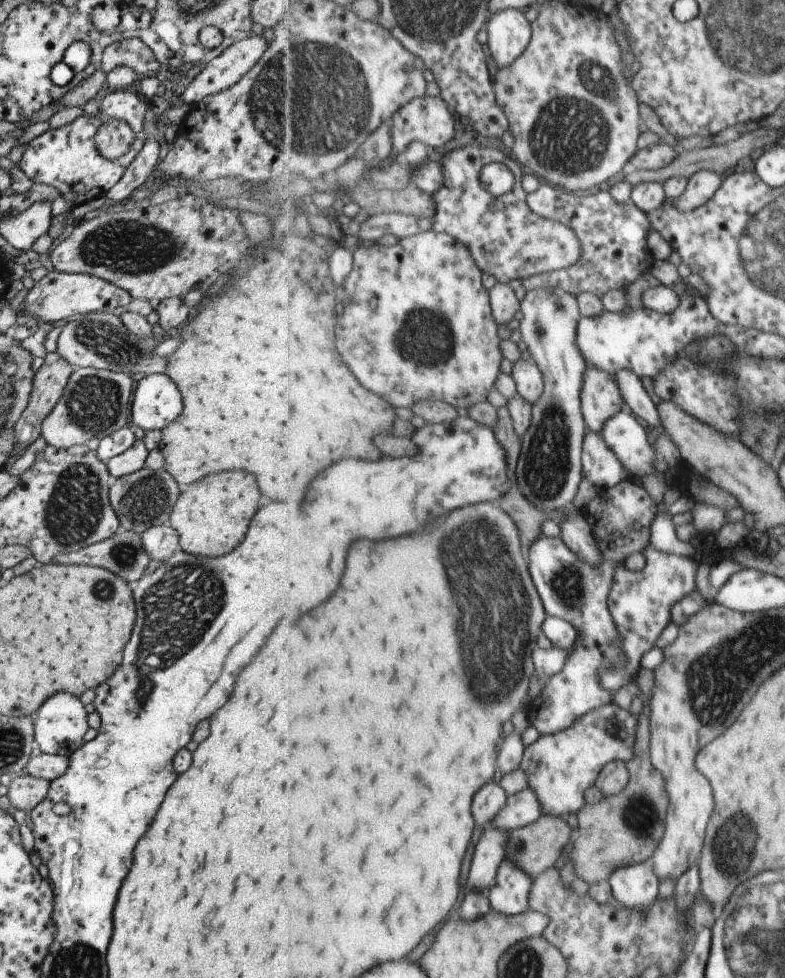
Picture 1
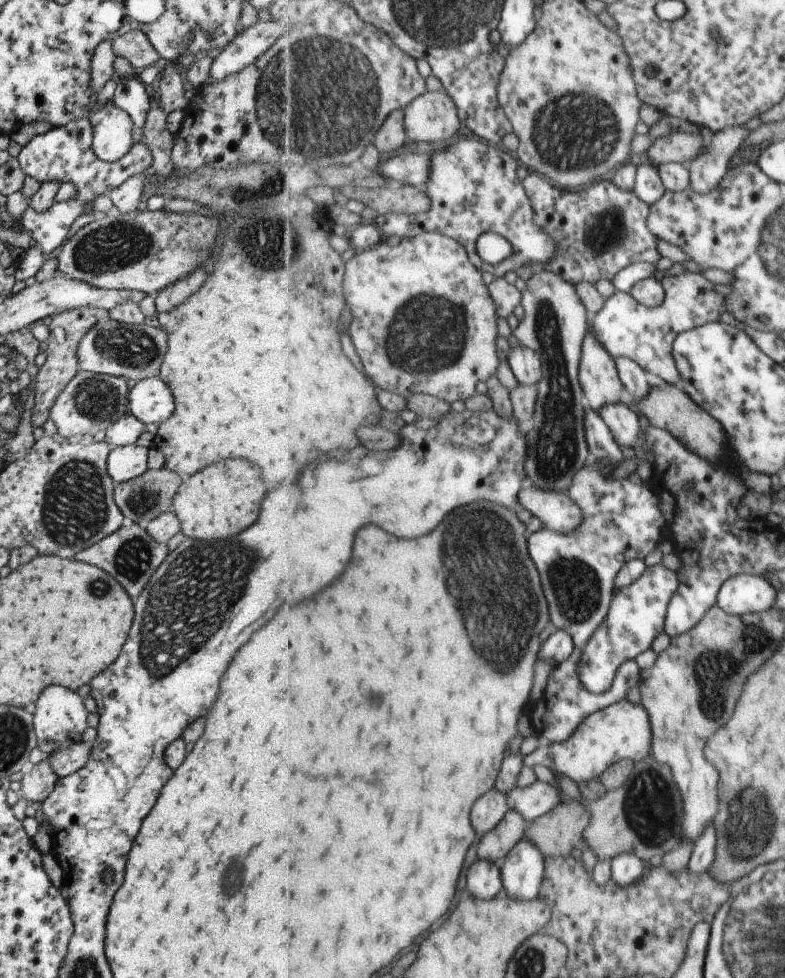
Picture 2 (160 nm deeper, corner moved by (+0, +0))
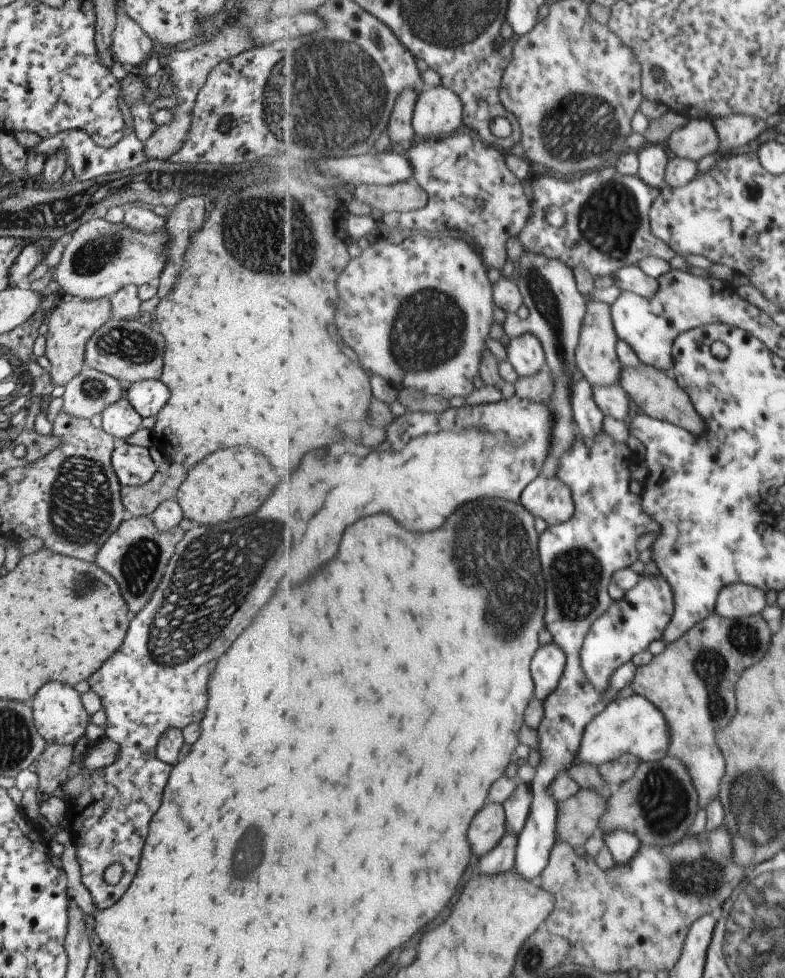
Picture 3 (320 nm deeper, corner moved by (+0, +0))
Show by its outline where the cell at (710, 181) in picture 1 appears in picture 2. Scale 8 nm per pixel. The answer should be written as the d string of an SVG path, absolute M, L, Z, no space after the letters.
M741 125L728 126L714 133L709 145L706 145L703 152L688 166L691 188L701 194L707 194L717 188L729 170L733 154L743 149L750 132Z

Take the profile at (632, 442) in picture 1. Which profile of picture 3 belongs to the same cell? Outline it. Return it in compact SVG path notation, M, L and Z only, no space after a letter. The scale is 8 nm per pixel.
M620 382L609 386L595 385L593 390L595 402L605 414L618 420L629 416L630 396Z

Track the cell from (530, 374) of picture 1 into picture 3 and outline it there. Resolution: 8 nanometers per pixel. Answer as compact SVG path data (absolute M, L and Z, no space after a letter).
M531 333L510 339L507 359L521 377L537 374L547 364L543 343Z

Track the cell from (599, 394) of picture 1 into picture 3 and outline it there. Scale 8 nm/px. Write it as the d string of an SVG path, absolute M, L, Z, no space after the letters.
M601 301L589 302L586 317L583 319L576 359L581 372L593 388L595 385L609 386L619 382L624 368L616 349L619 339L612 317L612 305Z

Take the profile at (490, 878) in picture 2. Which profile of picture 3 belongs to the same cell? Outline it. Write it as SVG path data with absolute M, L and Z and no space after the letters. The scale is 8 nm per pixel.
M509 831L491 853L479 858L479 873L494 875L512 871L516 866L518 838Z

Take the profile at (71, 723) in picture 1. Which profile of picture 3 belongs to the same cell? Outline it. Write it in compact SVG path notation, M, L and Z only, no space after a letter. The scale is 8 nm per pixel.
M47 682L30 698L28 704L32 710L33 724L47 745L49 743L73 745L84 735L89 719L79 696L72 686L61 682Z

